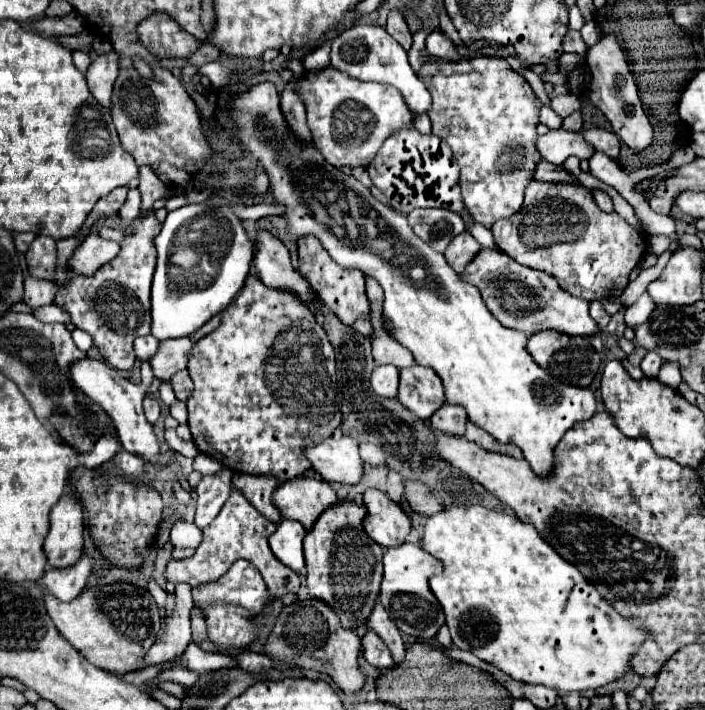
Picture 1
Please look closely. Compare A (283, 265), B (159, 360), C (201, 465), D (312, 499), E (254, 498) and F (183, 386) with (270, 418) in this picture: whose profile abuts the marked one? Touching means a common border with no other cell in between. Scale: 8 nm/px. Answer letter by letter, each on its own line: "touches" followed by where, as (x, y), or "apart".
A: touches (284, 289)
B: touches (188, 355)
C: touches (213, 457)
D: touches (291, 478)
E: touches (258, 475)
F: touches (192, 382)

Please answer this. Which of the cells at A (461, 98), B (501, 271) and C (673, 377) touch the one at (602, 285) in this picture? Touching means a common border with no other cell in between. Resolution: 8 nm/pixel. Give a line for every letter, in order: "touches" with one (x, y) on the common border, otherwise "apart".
A: touches (519, 208)
B: touches (564, 288)
C: apart

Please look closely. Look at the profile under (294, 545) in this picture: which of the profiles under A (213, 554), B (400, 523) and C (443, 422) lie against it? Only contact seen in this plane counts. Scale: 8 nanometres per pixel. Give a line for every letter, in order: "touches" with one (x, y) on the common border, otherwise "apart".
A: touches (278, 558)
B: apart
C: apart

